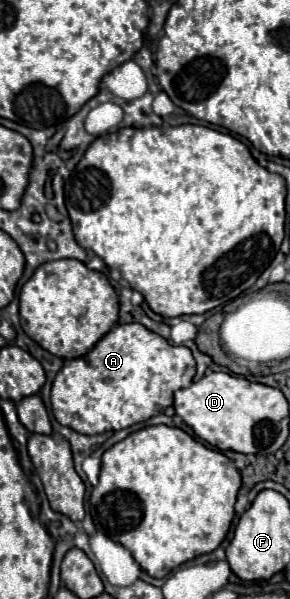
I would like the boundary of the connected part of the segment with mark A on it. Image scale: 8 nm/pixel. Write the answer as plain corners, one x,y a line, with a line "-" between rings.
119,324
83,358
69,360
57,374
51,388
51,412
55,420
79,434
103,434
129,428
145,422
165,408
173,406
173,394
179,388
187,388
195,376
195,358
187,346
171,346
159,334
147,330
141,324

